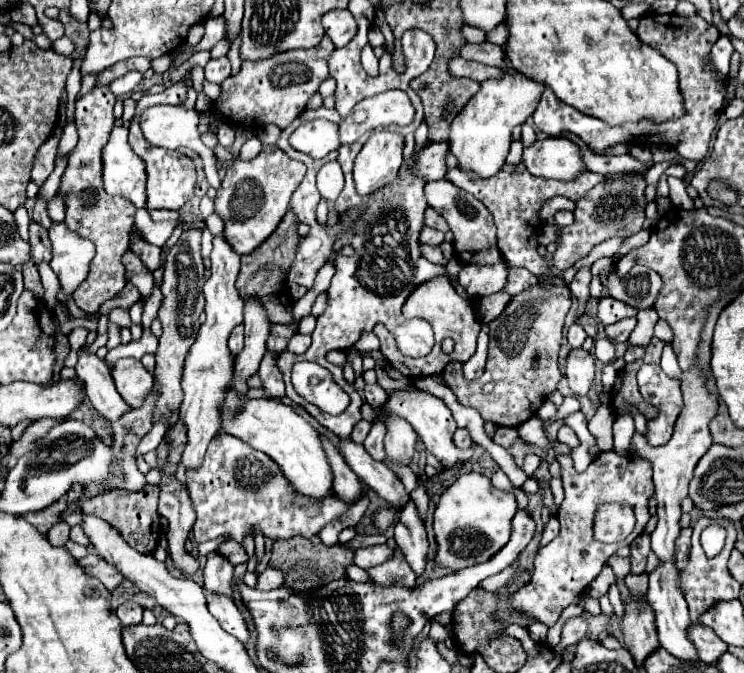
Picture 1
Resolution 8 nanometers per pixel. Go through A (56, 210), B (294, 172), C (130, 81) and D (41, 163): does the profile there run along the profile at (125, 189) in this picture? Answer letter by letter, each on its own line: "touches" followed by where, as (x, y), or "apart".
A: apart
B: apart
C: apart
D: apart

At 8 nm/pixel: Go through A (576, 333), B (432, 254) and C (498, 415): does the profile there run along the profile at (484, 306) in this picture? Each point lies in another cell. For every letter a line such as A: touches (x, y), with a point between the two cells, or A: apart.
A: apart
B: apart
C: touches (500, 312)

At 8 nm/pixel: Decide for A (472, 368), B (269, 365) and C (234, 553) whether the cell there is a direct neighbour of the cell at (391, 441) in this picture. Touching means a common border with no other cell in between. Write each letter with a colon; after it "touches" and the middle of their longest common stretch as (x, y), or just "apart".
A: apart
B: apart
C: apart

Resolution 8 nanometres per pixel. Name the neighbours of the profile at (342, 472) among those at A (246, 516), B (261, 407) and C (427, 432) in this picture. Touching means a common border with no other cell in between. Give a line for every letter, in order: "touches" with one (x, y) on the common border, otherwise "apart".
A: touches (341, 497)
B: touches (327, 459)
C: apart

